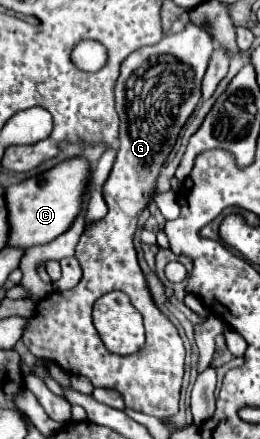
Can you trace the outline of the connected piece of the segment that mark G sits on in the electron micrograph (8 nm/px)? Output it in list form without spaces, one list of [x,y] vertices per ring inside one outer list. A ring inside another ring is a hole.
[[[188,22],[188,26],[178,32],[164,36],[154,48],[140,48],[132,52],[122,64],[120,64],[120,76],[114,86],[114,96],[116,96],[116,112],[120,116],[120,148],[116,154],[116,162],[112,166],[112,172],[104,184],[104,200],[108,204],[108,214],[98,220],[90,222],[76,246],[76,260],[82,264],[82,280],[66,292],[52,292],[48,298],[40,300],[36,304],[36,316],[30,320],[26,326],[22,340],[28,346],[28,350],[38,356],[38,358],[48,358],[56,362],[64,372],[68,374],[82,374],[88,376],[94,386],[100,388],[114,388],[122,394],[124,402],[128,408],[150,414],[150,416],[174,416],[178,414],[178,402],[180,402],[180,390],[184,376],[185,348],[182,340],[178,336],[178,330],[174,324],[154,306],[144,276],[140,272],[138,260],[136,260],[136,250],[132,244],[134,232],[136,232],[136,220],[140,212],[149,205],[149,198],[156,203],[158,210],[166,220],[174,220],[180,214],[180,204],[176,202],[176,194],[168,192],[154,193],[150,195],[150,190],[156,184],[160,166],[164,164],[166,156],[170,154],[180,128],[196,108],[202,90],[200,82],[206,72],[210,54],[214,50],[214,40],[206,28],[200,28],[194,22]],[[112,290],[122,290],[128,294],[132,300],[134,308],[144,316],[144,327],[146,331],[146,346],[138,354],[128,354],[128,356],[116,356],[106,350],[102,344],[96,328],[92,326],[92,306],[98,300],[98,296],[112,292]]]

